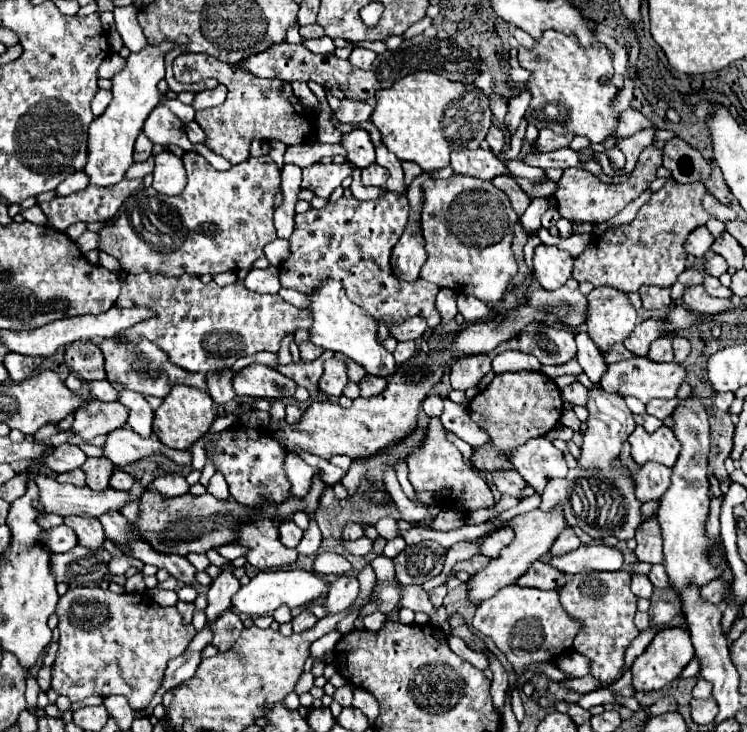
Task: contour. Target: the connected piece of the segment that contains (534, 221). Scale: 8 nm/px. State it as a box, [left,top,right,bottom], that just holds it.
[519,198,549,234]

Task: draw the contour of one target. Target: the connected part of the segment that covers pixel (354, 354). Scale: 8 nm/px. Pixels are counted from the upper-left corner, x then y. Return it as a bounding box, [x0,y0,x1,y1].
[311,280,395,378]

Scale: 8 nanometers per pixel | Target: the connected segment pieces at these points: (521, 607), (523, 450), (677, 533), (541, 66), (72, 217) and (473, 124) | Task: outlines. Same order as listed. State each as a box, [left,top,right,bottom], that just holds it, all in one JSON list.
[[473,584,583,676],[505,438,567,494],[657,396,719,592],[519,30,619,142],[39,180,141,232],[371,72,491,172]]

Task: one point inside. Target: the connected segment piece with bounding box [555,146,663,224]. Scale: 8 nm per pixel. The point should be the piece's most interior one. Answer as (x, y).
(580, 197)

